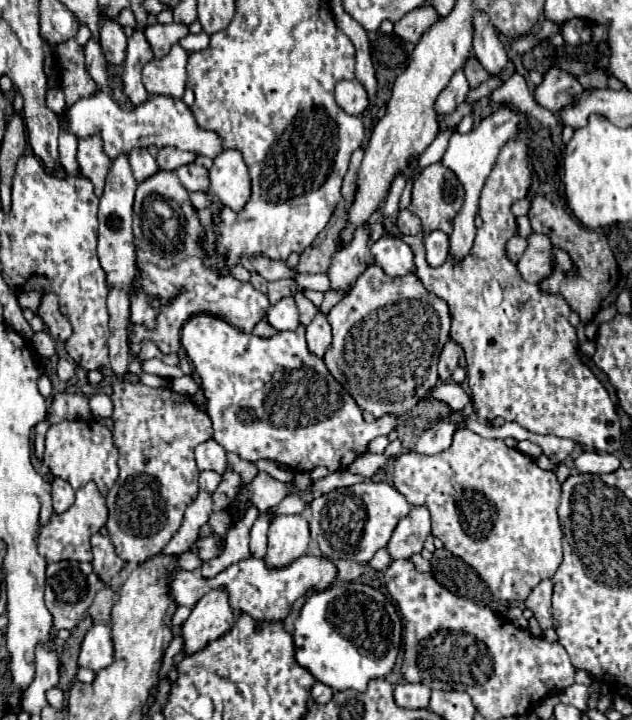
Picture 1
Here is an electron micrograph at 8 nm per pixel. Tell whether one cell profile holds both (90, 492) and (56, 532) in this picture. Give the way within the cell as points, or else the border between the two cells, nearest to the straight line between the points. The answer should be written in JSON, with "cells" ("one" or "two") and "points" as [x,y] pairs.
{"cells":"one","points":[[75,512],[70,519]]}

